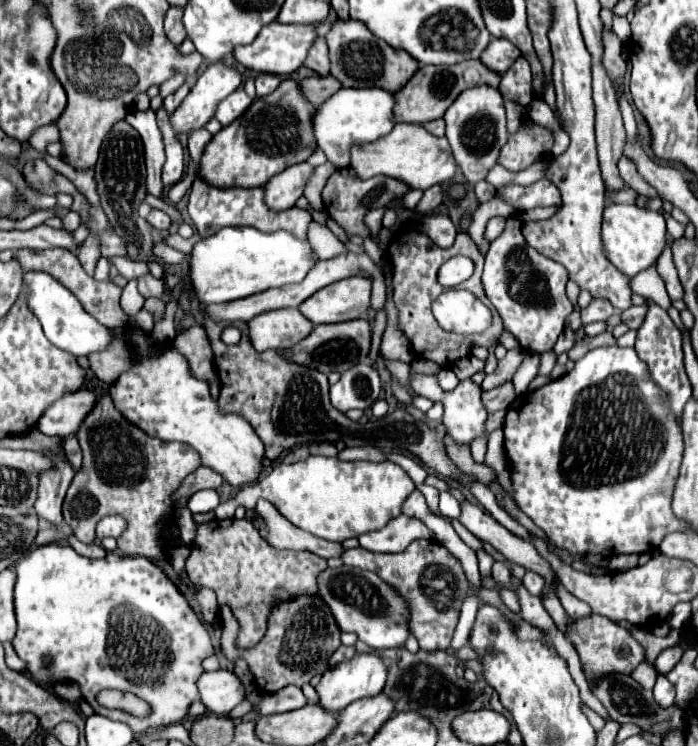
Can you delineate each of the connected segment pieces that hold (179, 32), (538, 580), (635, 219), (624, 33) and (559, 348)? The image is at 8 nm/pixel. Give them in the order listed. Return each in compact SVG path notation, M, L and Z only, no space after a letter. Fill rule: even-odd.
M173 6L173 8L169 8L167 18L165 18L165 34L167 34L169 42L173 42L175 46L181 46L181 42L187 38L183 22L181 22L181 14L183 14L183 10Z
M527 572L525 578L523 578L523 586L525 586L531 594L539 596L541 590L543 590L543 586L545 586L545 580L543 580L539 574L535 574L535 572Z
M609 204L603 212L603 246L611 264L633 278L635 274L653 266L667 246L665 218L661 212L651 212L629 204Z
M614 16L612 29L623 43L626 43L631 38L631 27L626 17Z
M565 329L554 345L553 352L555 352L555 354L569 352L571 346L573 346L573 340L575 340L575 332L570 329Z

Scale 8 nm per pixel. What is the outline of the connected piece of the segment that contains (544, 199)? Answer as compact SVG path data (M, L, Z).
M541 178L529 186L505 186L499 188L499 192L503 194L503 198L515 206L515 210L531 210L531 208L539 208L539 206L561 206L561 194L559 188L547 180Z

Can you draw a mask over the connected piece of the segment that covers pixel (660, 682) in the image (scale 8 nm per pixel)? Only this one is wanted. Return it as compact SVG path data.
M665 676L657 678L657 684L653 688L653 696L655 696L655 702L659 702L659 706L663 706L663 708L673 706L675 690L673 690L673 686L669 684L669 680Z

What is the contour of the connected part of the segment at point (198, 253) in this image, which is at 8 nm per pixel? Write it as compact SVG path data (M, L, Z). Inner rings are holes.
M247 226L223 228L193 246L189 260L189 284L197 300L203 304L231 302L269 288L301 282L315 264L313 256L309 242L301 242L285 230L263 234Z

